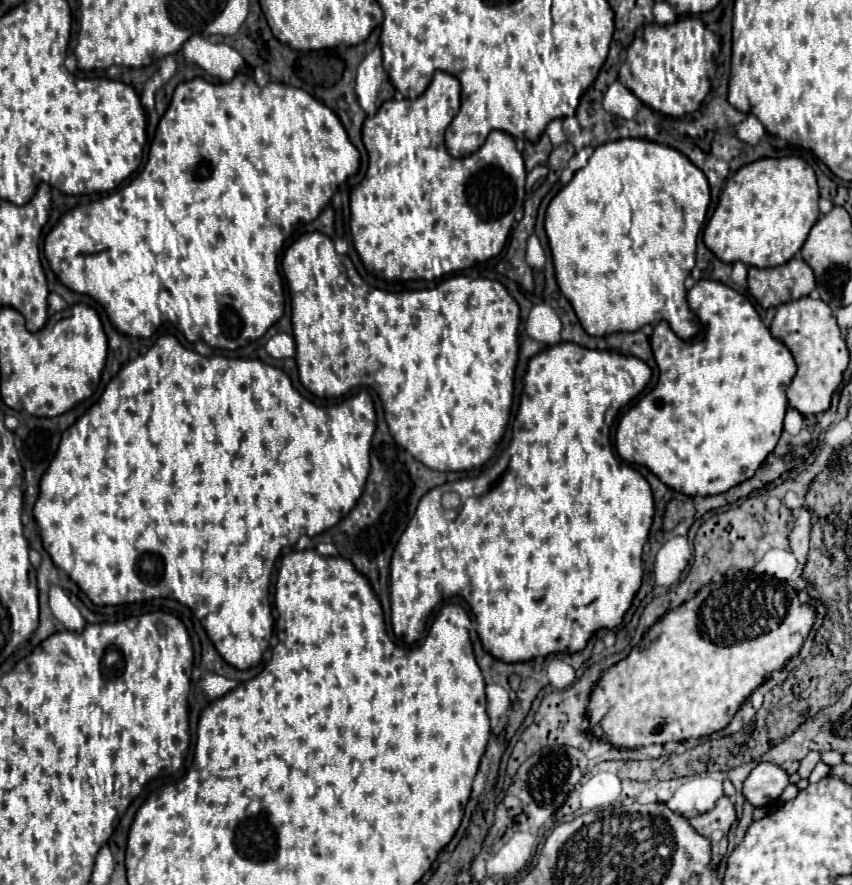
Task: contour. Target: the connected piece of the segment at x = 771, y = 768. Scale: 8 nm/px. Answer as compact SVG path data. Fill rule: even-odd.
M759 763L743 783L743 795L753 807L763 807L767 801L779 799L783 789L789 785L789 775L773 765Z

